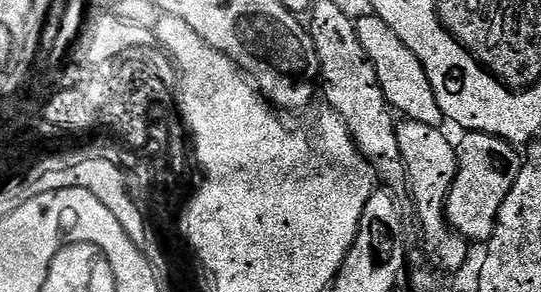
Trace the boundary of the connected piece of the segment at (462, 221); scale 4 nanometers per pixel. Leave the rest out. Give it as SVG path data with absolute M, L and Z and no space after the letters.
M467 131L462 136L455 145L459 170L449 191L447 219L468 242L486 243L495 230L501 203L505 203L513 183L517 183L517 175L521 175L524 158L516 146L497 135Z

